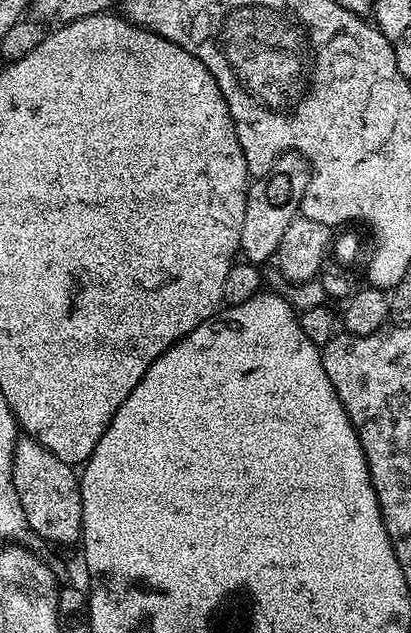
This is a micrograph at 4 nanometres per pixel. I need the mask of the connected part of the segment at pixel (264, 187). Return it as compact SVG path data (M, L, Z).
M283 152L270 167L267 176L255 179L248 189L246 213L242 227L241 251L246 252L245 259L249 263L261 265L275 255L280 246L280 238L284 238L284 230L288 230L291 222L302 211L302 202L307 199L310 190L311 166L309 160L301 152Z

